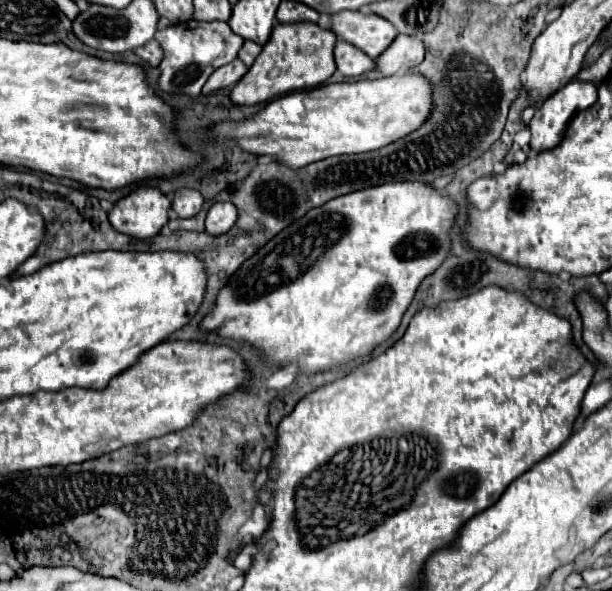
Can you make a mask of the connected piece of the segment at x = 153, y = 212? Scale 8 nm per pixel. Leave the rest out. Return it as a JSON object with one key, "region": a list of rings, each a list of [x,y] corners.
{"region":[[[139,187],[127,197],[119,199],[109,211],[111,225],[129,237],[155,237],[169,221],[171,201],[155,187]]]}

